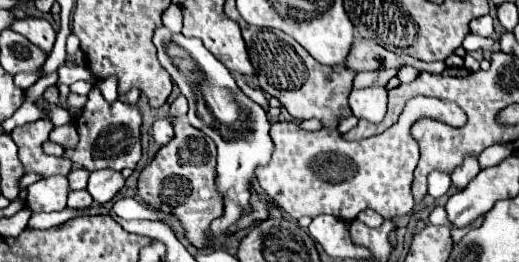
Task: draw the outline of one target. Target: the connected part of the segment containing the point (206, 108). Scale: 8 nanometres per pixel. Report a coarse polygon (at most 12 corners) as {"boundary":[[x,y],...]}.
{"boundary":[[154,32],[188,98],[188,122],[218,146],[228,240],[272,156],[270,122],[200,40]]}

